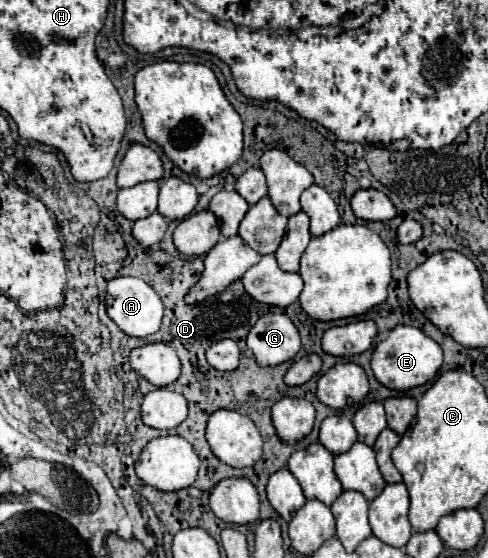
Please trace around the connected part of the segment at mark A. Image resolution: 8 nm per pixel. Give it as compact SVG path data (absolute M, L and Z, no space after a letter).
M120 276L108 282L106 310L108 310L108 316L120 326L122 332L126 332L128 336L140 336L140 338L158 332L164 316L164 304L158 292L142 278L130 278L130 276Z

